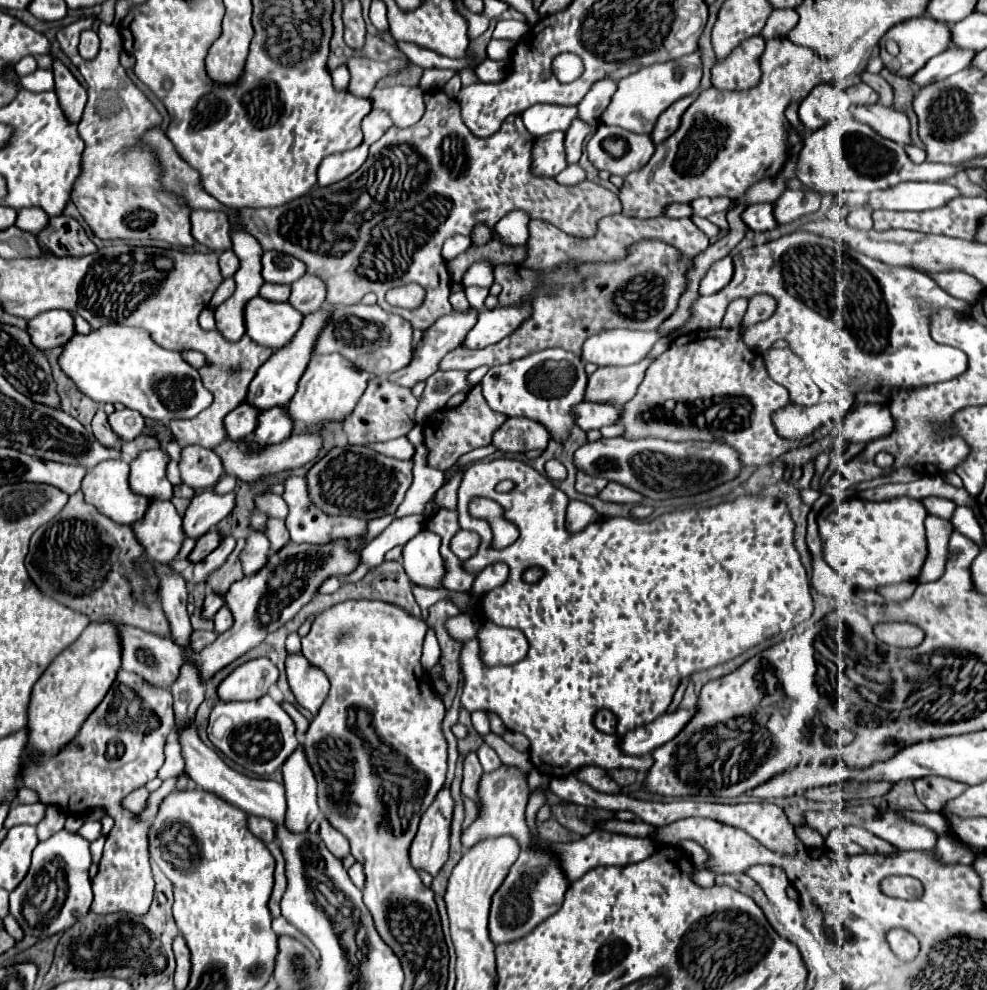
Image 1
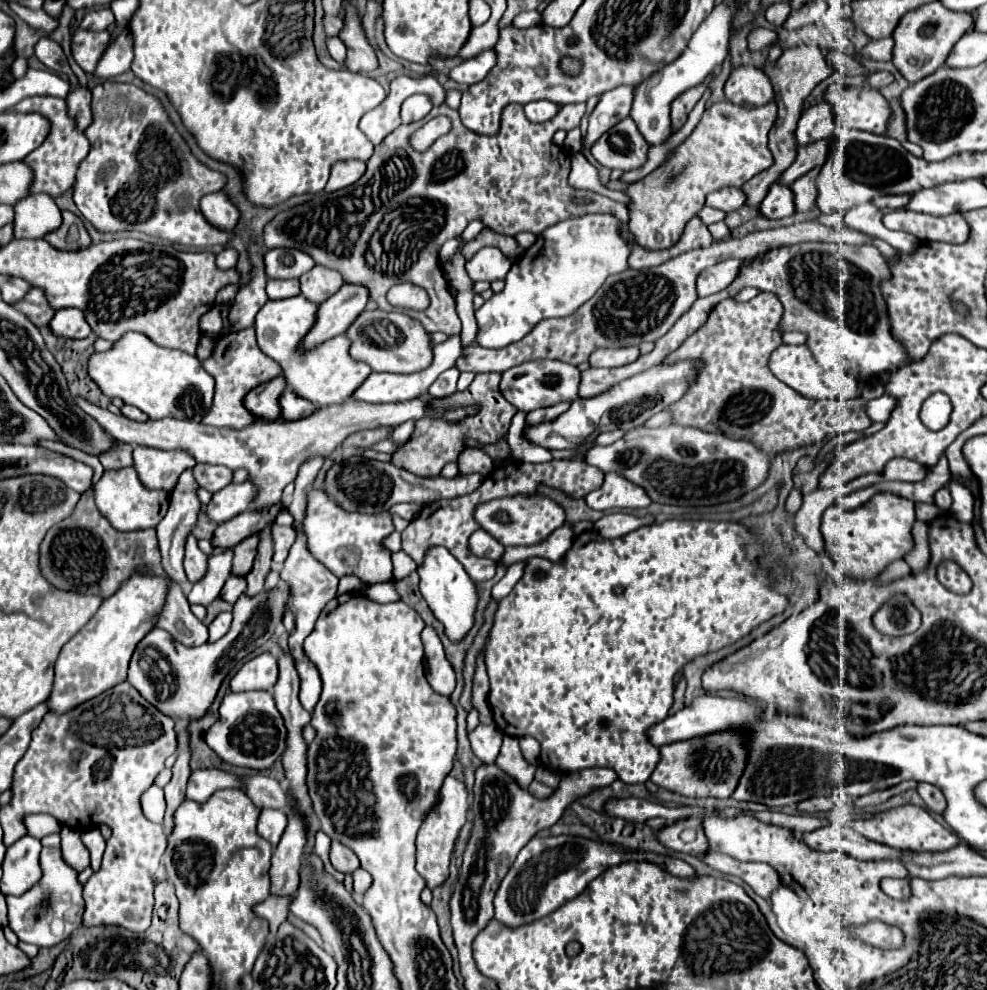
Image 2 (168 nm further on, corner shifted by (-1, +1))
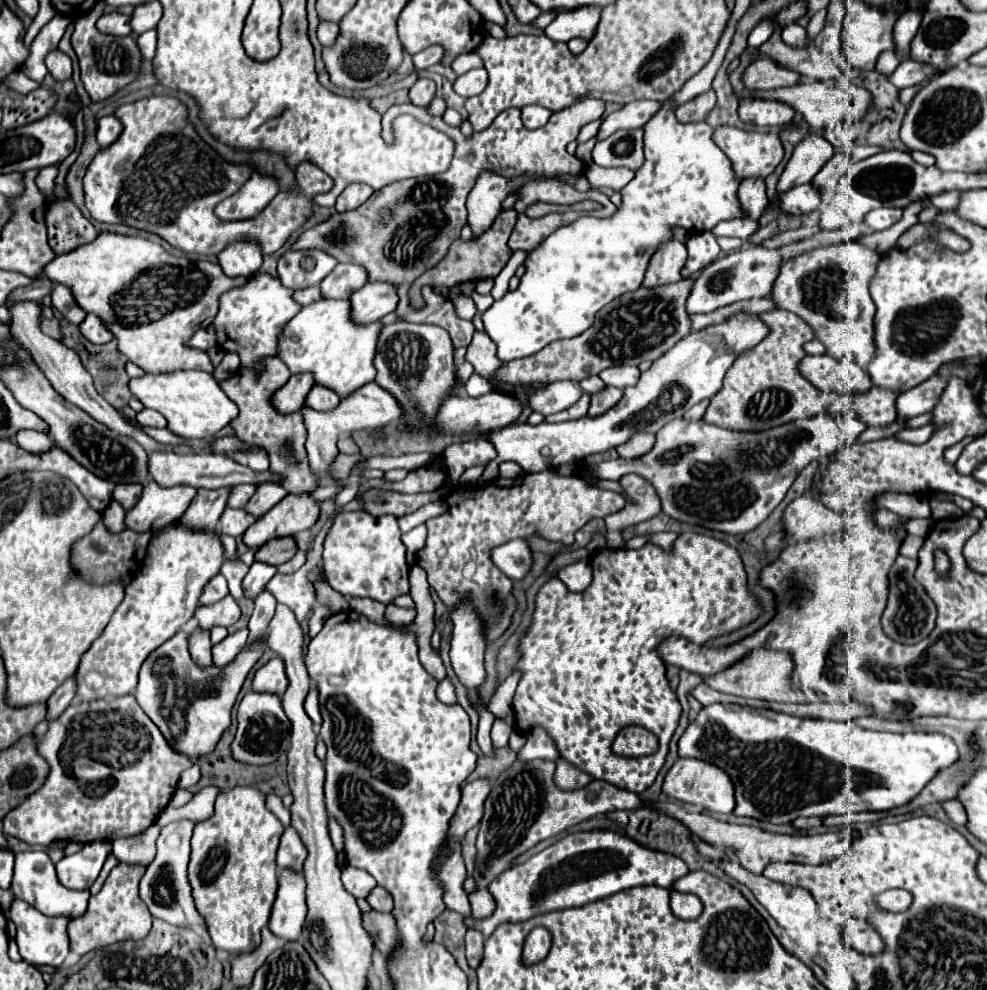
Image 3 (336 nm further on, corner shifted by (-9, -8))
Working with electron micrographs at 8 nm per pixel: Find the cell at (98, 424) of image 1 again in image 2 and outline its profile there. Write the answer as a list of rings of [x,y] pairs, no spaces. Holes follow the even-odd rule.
[[[121,444],[105,454],[99,456],[101,464],[105,470],[121,470],[123,466],[133,466],[133,456],[131,456],[133,448],[129,444]]]

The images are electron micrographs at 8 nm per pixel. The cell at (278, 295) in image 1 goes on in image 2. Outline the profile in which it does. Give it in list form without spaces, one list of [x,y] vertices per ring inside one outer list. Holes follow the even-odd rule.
[[[269,280],[267,282],[267,296],[271,300],[293,298],[299,294],[299,280]]]

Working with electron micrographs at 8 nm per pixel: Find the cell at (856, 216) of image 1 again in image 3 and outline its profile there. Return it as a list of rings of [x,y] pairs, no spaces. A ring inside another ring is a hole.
[[[895,207],[875,209],[875,211],[869,211],[863,221],[873,231],[883,231],[883,229],[889,229],[893,223],[897,223],[901,219],[901,215],[903,215],[903,209],[895,209]]]

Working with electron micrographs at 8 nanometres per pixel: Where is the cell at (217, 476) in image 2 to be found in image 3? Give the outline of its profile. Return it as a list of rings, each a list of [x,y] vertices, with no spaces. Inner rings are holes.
[[[247,483],[235,485],[235,487],[231,487],[231,491],[229,491],[227,505],[229,505],[229,507],[243,507],[253,493],[255,493],[255,485],[247,485]]]

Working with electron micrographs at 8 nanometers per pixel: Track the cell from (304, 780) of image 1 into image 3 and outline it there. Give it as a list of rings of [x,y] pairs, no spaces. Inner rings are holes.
[[[281,869],[269,929],[283,939],[297,939],[301,935],[305,915],[307,915],[307,903],[305,903],[303,875],[291,869]]]

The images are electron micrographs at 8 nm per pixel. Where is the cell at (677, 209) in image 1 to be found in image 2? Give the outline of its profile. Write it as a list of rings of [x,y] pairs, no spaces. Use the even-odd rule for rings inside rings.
[[[705,206],[705,208],[703,208],[697,216],[699,216],[705,224],[713,224],[713,222],[721,222],[721,220],[725,220],[727,212],[723,212],[723,210],[715,210],[715,208]]]

